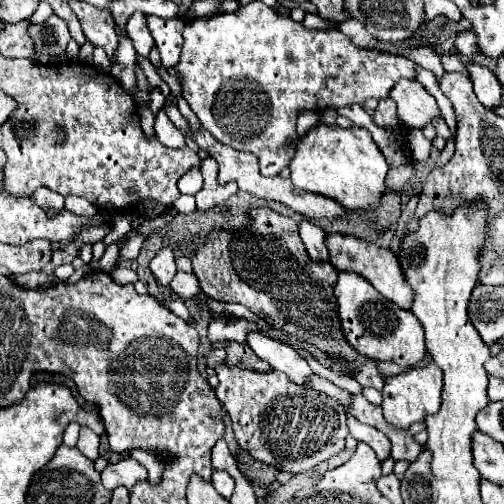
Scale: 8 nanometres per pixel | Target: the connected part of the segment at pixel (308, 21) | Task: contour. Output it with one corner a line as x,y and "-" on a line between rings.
306,14
306,18
304,18
304,26
306,26
306,28
320,28
320,30
338,28
338,24
334,26
334,22
328,22
328,20
324,20
322,16
318,16
318,14

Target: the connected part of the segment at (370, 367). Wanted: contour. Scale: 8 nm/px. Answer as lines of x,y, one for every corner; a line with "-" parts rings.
368,360
368,364
362,364
360,372
356,372
354,378
356,378
356,382
360,382
360,386
372,386
376,390
382,390
386,384
386,376
380,374
374,360

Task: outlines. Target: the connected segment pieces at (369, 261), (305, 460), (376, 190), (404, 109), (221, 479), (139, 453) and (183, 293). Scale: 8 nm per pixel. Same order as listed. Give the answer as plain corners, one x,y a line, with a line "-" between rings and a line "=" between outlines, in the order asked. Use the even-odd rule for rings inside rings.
332,234
328,236
328,250
330,250
330,260
332,266
336,270
348,270
348,272
356,272
360,276
364,276
382,296
386,296
388,300
392,300
396,306
410,310
412,308
412,300
414,300
414,290
412,286
406,282
404,272
400,268
398,256
392,250
384,250
376,244
368,244
360,238
354,236
342,236
342,234
=
218,364
216,376
220,380
216,388
216,396
224,404
238,446
246,450
252,458
276,466
278,470
298,474
310,470
312,466
328,460
330,456
344,450
344,438
348,436
346,416
356,416
362,424
374,426
384,432
392,442
392,458
414,462
420,452
424,452
424,444
418,444
408,430
392,428
382,416
382,408
370,404
362,394
350,394
352,402
344,408
332,396
324,396
312,388
302,388
292,384
284,372
256,372
244,366
228,366
-
276,402
276,406
272,404
=
318,124
304,140
298,140
296,154
290,160
290,178
296,188
336,200
344,210
368,212
380,204
386,192
386,174
390,166
366,128
340,128
=
400,80
400,84
392,88
390,98
398,104
398,116
408,126
424,128
432,124
434,118
440,118
436,100
426,92
420,82
=
214,470
214,474
212,474
212,486
216,488
216,492
220,496
230,498
232,496
232,490
234,490
234,478
228,472
=
134,450
130,456
134,456
140,464
146,466
150,482
160,482
162,472
164,472
164,464
162,464
162,460
158,456
154,456
154,454
146,452
146,450
=
176,272
174,280
170,282
170,290
172,290
172,294
186,300
186,298
192,298
200,290
200,284
198,284
198,278
194,274

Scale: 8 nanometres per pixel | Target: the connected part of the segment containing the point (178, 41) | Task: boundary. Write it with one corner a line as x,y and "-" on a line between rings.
148,16
148,28
152,32
152,38
160,50
162,56
162,66
172,68
178,64
180,50
182,50
182,28
184,22
178,18
158,18
158,16

